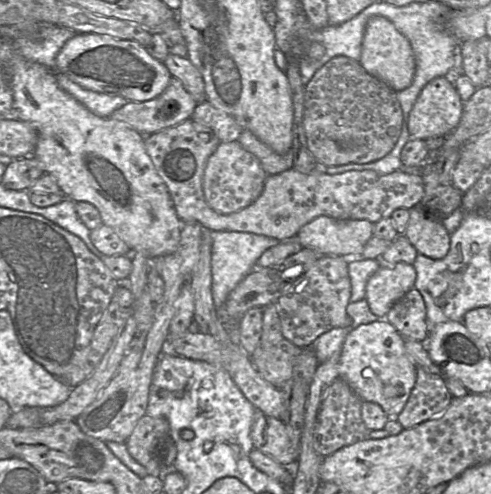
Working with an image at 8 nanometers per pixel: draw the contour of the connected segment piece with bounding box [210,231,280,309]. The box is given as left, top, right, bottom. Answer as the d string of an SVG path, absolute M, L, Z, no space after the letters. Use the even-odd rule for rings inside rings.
M212 231L211 237L211 276L212 297L216 308L225 303L229 293L249 274L255 267L260 256L280 241L262 235L248 232Z

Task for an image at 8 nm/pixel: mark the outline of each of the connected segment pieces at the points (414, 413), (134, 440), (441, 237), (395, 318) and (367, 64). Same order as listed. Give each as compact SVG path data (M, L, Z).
M417 368L417 378L409 400L397 421L403 429L413 428L442 414L452 402L452 395L442 375Z
M142 417L124 443L129 454L144 466L149 475L163 478L173 471L162 461L159 447L162 439L169 436L169 422L163 417Z
M421 205L410 209L404 235L418 253L432 259L443 259L450 248L450 234L442 221L431 216Z
M413 288L394 304L386 316L405 339L426 343L429 335L427 308L421 293Z
M373 16L368 20L359 63L370 75L383 81L396 92L411 85L416 71L415 55L409 40L383 16Z

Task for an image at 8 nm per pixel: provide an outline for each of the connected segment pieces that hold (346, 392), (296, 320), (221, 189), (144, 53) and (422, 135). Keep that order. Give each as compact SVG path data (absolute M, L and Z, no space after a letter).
M341 378L336 379L328 388L315 428L314 447L321 456L327 457L345 446L368 439L371 430L366 427L361 416L362 402Z
M321 256L301 280L277 301L283 337L298 348L310 348L322 334L351 324L347 306L351 297L349 259Z
M238 141L220 142L208 158L202 180L204 198L210 208L231 214L252 204L262 193L267 174L258 158Z
M76 33L56 56L56 73L62 73L81 87L144 102L159 96L172 75L163 62L153 58L146 47L132 40L95 33Z
M452 76L434 78L421 90L409 114L408 130L411 138L426 140L447 137L459 123L465 103L455 88Z

